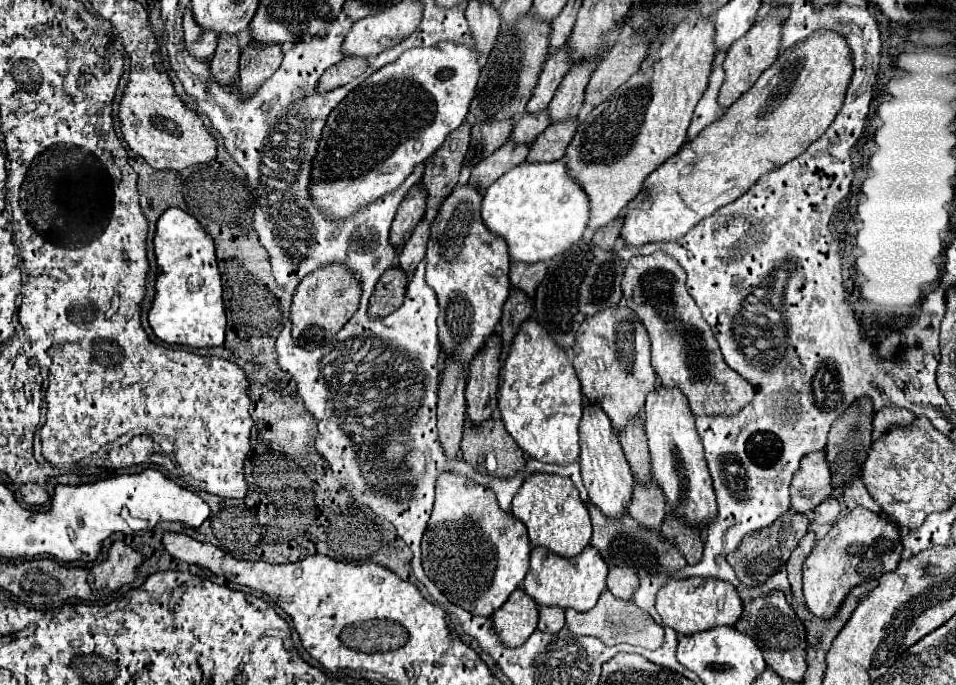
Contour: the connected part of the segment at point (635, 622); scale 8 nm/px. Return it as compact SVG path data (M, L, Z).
M604 589L598 603L586 613L566 609L566 625L574 635L594 635L604 645L628 643L628 645L638 645L644 649L658 649L664 643L664 629L646 611L638 609L634 601L626 603L626 601L616 599L608 589Z

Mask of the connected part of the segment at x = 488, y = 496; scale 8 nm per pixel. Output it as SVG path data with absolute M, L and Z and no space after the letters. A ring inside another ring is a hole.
M452 473L438 477L434 511L422 539L422 567L450 603L472 615L490 617L522 585L528 557L526 527L498 507L490 489Z

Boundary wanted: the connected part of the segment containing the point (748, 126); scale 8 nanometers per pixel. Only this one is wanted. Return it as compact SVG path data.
M820 31L786 49L782 55L778 55L776 63L760 75L754 87L724 113L722 119L706 127L694 141L686 141L672 159L664 161L664 165L646 177L642 191L624 207L624 225L620 233L622 241L628 247L638 247L654 241L664 243L680 239L704 217L738 199L762 175L804 153L808 145L814 143L834 121L842 107L850 77L850 49L844 37L838 33Z

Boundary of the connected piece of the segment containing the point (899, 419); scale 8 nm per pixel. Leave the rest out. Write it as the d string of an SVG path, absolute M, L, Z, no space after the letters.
M884 407L874 415L874 429L872 429L872 441L876 441L878 437L882 437L884 433L890 431L892 425L900 425L900 427L908 427L914 421L914 413L908 409L900 409L900 407Z

